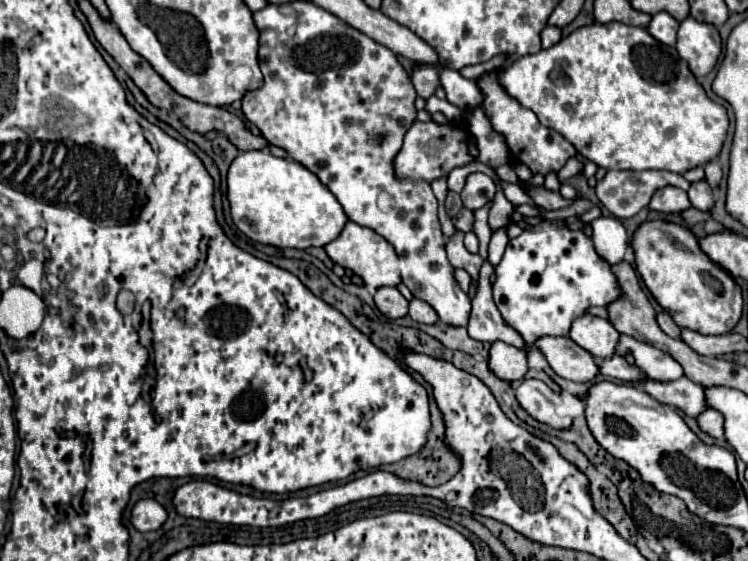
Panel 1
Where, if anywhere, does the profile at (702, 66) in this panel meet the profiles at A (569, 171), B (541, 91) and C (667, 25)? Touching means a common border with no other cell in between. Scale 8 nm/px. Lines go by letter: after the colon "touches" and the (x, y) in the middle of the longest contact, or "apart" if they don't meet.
A: apart
B: touches (687, 64)
C: touches (676, 34)

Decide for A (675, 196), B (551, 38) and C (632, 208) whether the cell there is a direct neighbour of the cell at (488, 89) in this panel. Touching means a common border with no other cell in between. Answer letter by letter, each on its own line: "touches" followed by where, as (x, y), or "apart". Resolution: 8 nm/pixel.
A: apart
B: apart
C: apart

